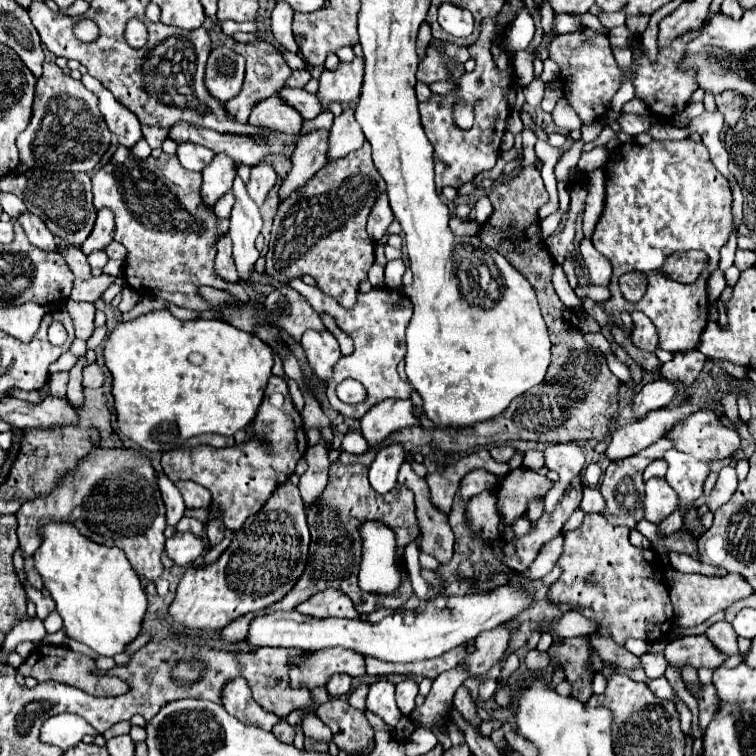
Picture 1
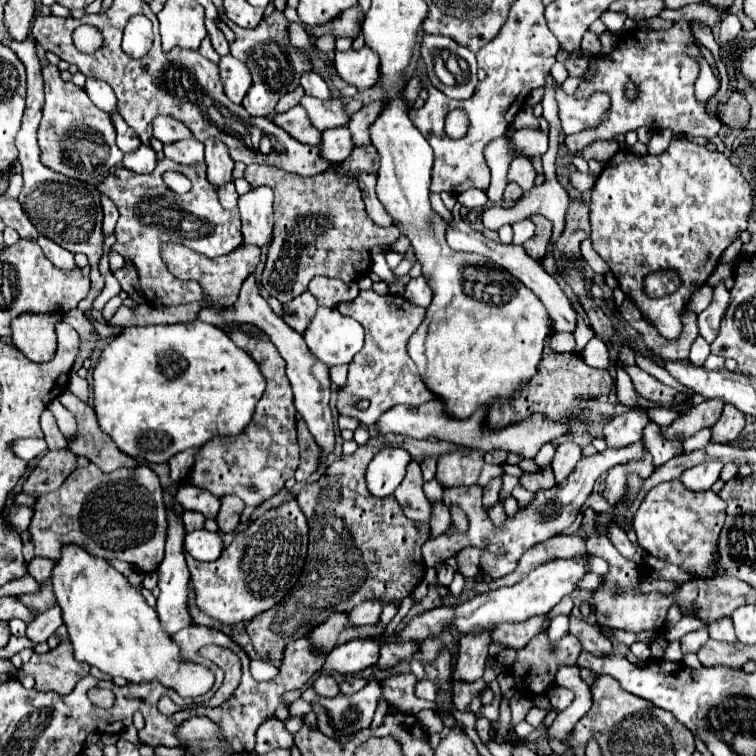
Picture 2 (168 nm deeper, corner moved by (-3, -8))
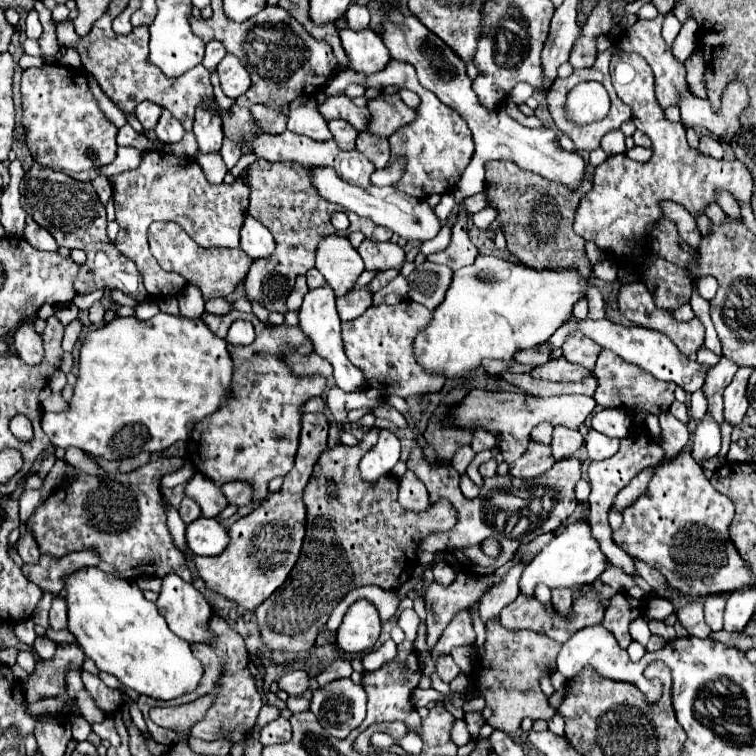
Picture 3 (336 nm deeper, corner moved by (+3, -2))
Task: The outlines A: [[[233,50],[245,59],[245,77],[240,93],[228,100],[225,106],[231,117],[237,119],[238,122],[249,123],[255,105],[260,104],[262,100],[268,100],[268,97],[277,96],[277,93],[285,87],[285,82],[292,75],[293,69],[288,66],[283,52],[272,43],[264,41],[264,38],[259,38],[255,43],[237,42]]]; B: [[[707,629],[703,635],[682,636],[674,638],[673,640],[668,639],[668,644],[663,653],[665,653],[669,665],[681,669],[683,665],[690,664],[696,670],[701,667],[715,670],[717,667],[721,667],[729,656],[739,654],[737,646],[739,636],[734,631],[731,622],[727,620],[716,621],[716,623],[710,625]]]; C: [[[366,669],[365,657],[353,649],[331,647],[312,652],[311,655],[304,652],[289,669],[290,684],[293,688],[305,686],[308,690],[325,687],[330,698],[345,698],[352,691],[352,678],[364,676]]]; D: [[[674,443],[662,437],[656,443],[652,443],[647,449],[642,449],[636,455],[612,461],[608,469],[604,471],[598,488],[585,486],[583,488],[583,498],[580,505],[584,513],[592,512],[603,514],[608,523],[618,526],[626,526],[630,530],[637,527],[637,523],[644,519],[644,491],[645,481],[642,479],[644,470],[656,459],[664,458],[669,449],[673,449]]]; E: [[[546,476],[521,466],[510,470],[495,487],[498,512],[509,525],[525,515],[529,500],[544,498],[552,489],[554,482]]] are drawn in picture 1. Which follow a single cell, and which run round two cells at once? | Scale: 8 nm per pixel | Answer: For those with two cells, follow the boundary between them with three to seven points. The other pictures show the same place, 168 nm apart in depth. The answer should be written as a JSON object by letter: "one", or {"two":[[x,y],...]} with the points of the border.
{"A":"one","B":{"two":[[705,633],[705,636],[728,656]]},"C":{"two":[[353,677],[346,673],[336,673],[324,683],[325,686]]},"D":{"two":[[598,487],[604,499],[603,514]]},"E":"one"}

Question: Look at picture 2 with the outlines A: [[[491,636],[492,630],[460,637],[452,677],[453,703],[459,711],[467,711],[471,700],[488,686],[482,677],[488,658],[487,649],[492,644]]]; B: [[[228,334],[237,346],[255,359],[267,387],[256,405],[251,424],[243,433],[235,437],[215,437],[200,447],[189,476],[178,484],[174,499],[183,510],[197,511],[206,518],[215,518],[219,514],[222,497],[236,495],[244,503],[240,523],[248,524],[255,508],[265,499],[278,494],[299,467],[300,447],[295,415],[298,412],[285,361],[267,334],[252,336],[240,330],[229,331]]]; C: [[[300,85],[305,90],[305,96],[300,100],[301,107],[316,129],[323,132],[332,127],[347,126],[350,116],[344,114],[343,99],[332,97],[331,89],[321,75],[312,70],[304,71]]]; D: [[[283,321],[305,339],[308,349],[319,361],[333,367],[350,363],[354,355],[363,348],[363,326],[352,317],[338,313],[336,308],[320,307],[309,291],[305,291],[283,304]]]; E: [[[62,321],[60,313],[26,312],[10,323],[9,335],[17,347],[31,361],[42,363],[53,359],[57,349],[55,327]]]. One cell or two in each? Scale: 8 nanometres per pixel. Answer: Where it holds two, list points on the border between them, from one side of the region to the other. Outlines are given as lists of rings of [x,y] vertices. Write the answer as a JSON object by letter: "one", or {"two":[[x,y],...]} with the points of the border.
{"A":{"two":[[482,678],[470,682],[455,681],[453,683]]},"B":{"two":[[181,483],[193,484],[204,488],[219,500]]},"C":{"two":[[305,95],[308,94],[319,98],[332,97]]},"D":{"two":[[318,306],[310,321],[303,335]]},"E":"one"}

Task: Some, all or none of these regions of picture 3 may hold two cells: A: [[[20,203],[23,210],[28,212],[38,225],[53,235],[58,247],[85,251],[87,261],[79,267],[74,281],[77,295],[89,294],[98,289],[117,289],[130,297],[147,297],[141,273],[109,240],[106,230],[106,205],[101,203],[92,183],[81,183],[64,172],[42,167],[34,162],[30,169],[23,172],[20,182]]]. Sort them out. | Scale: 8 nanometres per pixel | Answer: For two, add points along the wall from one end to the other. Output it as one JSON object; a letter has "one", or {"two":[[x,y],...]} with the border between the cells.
{"A":"one"}

